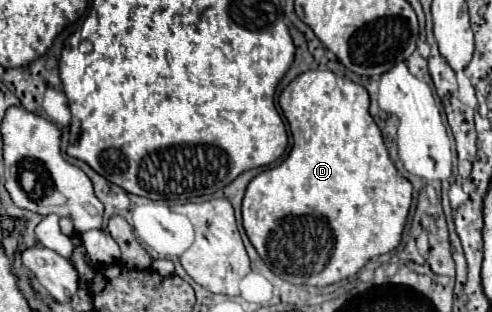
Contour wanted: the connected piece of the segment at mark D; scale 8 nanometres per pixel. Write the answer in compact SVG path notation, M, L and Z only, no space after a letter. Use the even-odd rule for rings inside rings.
M306 71L302 75L298 75L282 93L280 93L280 107L288 119L288 125L290 125L290 131L292 131L292 139L294 139L294 145L292 145L292 151L290 155L276 167L272 169L266 169L262 171L260 175L254 177L254 181L250 181L248 189L246 189L246 195L244 195L244 203L242 203L242 219L244 219L244 229L246 229L246 235L250 237L252 245L256 247L256 251L260 253L260 257L264 259L264 263L276 273L280 275L282 279L290 281L290 283L296 283L296 285L314 285L314 287L324 287L324 285L330 285L330 283L336 283L336 281L342 281L354 273L358 273L372 257L378 257L378 255L384 255L384 253L390 253L394 251L398 245L400 245L400 239L402 239L402 231L404 231L404 225L406 225L406 217L408 217L408 209L410 209L410 203L412 203L412 185L406 177L402 177L394 163L390 161L388 157L388 149L384 145L384 139L382 139L382 133L378 129L378 125L374 123L374 119L370 117L370 111L368 111L368 105L370 105L370 99L368 99L368 91L350 81L350 79L344 79L344 77L338 77L334 75L332 71Z

